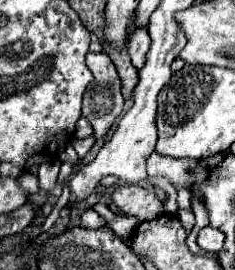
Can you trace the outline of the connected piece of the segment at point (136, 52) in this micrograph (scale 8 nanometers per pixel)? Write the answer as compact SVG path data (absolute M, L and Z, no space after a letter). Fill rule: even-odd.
M134 29L134 33L130 33L130 41L128 41L128 53L132 59L132 65L136 69L142 69L144 61L146 61L146 53L150 47L150 37L146 29Z

